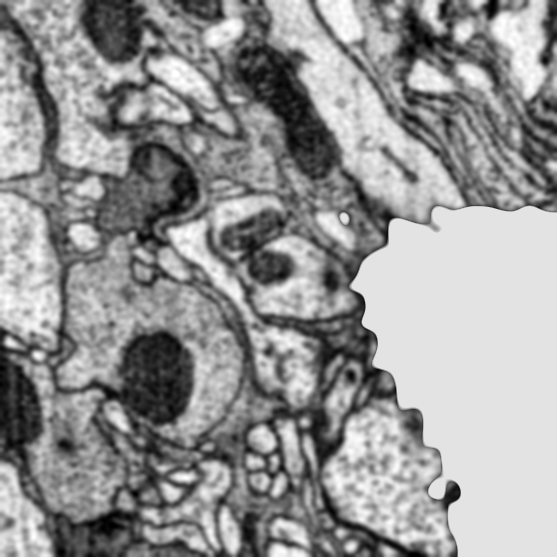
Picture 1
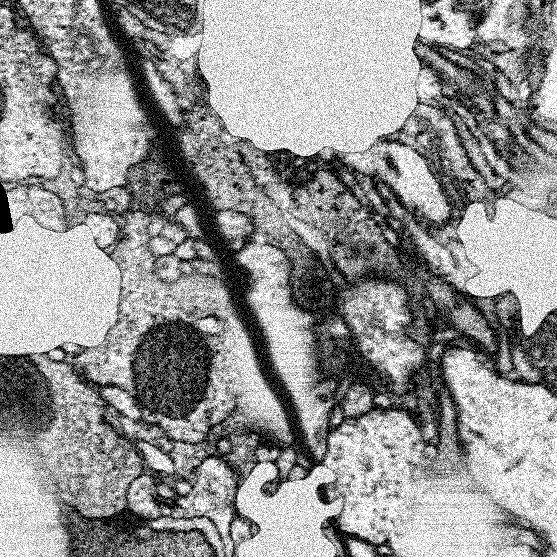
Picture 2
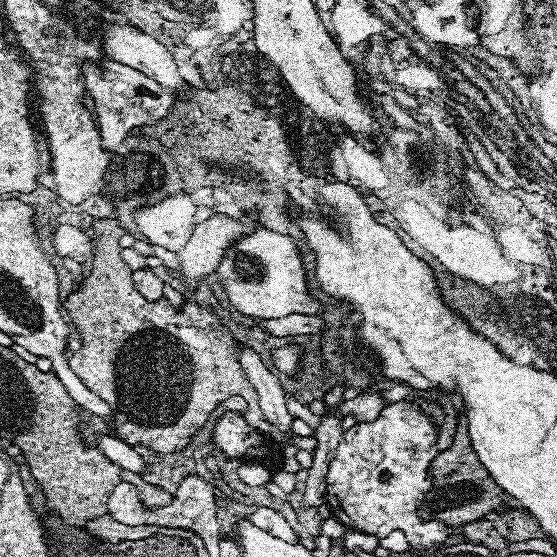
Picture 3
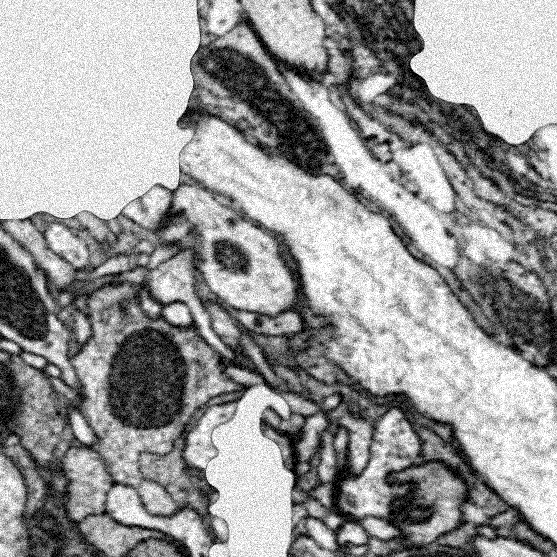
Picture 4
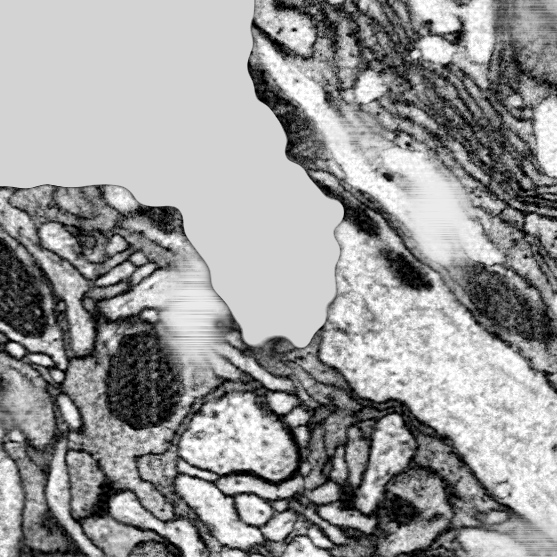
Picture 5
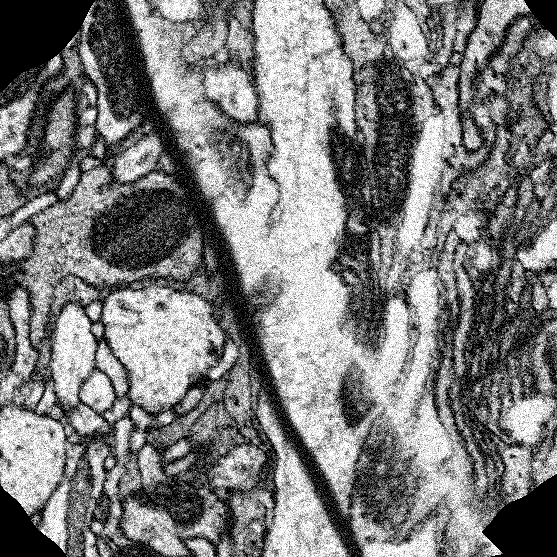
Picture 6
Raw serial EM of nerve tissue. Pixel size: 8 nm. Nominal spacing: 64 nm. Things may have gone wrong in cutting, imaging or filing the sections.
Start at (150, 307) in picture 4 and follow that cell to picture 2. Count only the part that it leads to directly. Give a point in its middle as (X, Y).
(168, 268)

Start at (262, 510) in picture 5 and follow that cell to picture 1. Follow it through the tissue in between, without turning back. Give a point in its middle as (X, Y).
(283, 529)

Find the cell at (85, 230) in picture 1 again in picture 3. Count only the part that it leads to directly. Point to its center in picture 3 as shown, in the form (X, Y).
(69, 241)

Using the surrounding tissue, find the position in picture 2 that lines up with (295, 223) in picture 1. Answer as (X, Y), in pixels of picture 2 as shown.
(272, 234)

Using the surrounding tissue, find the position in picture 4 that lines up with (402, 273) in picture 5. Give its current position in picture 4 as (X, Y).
(402, 273)

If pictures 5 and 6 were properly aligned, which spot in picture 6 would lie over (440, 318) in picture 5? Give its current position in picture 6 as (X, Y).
(334, 446)

